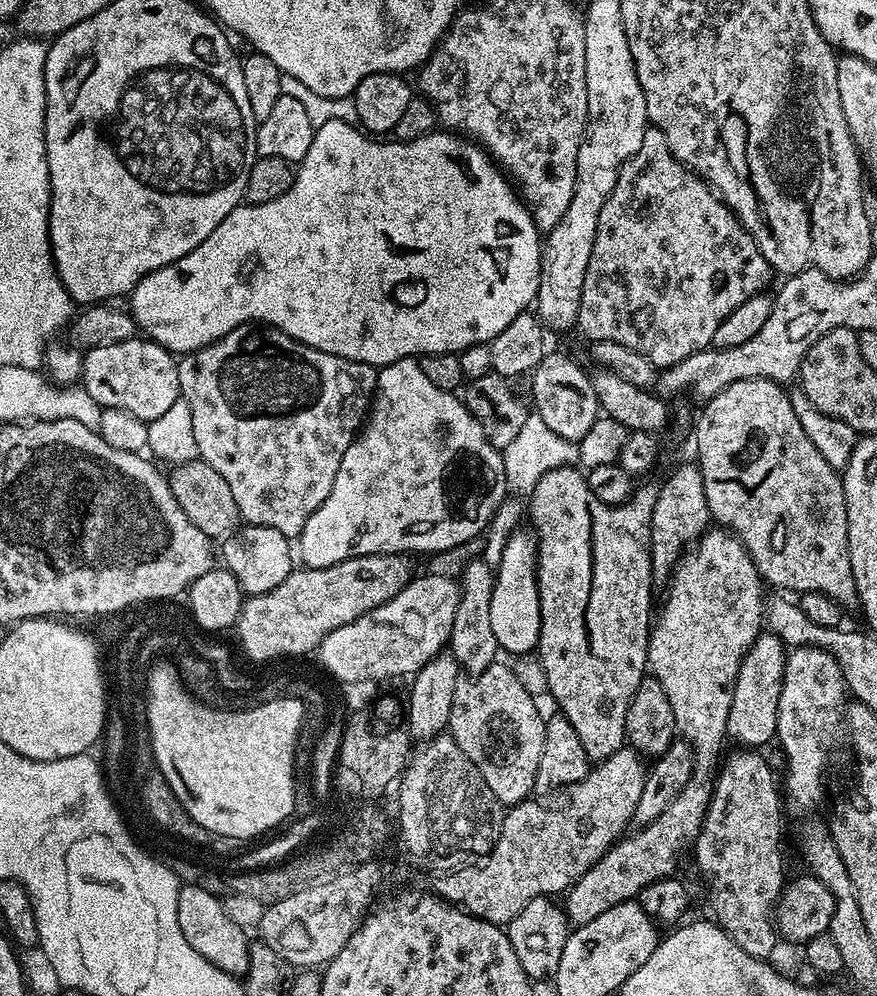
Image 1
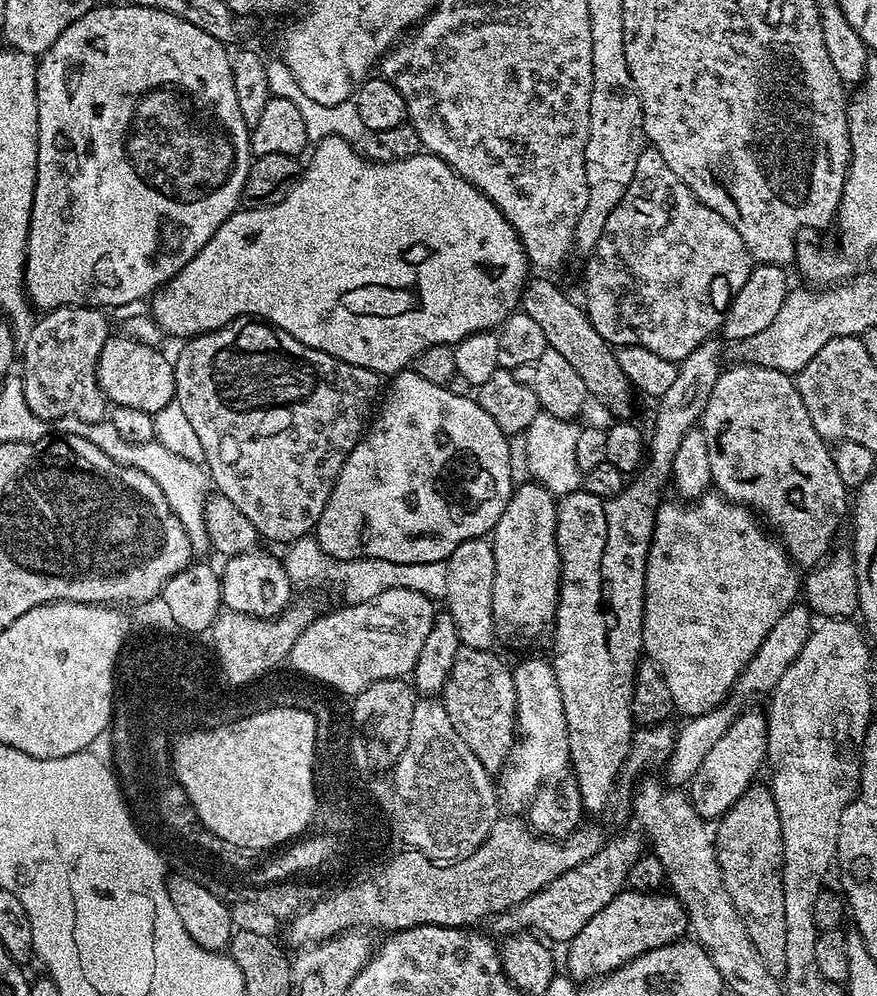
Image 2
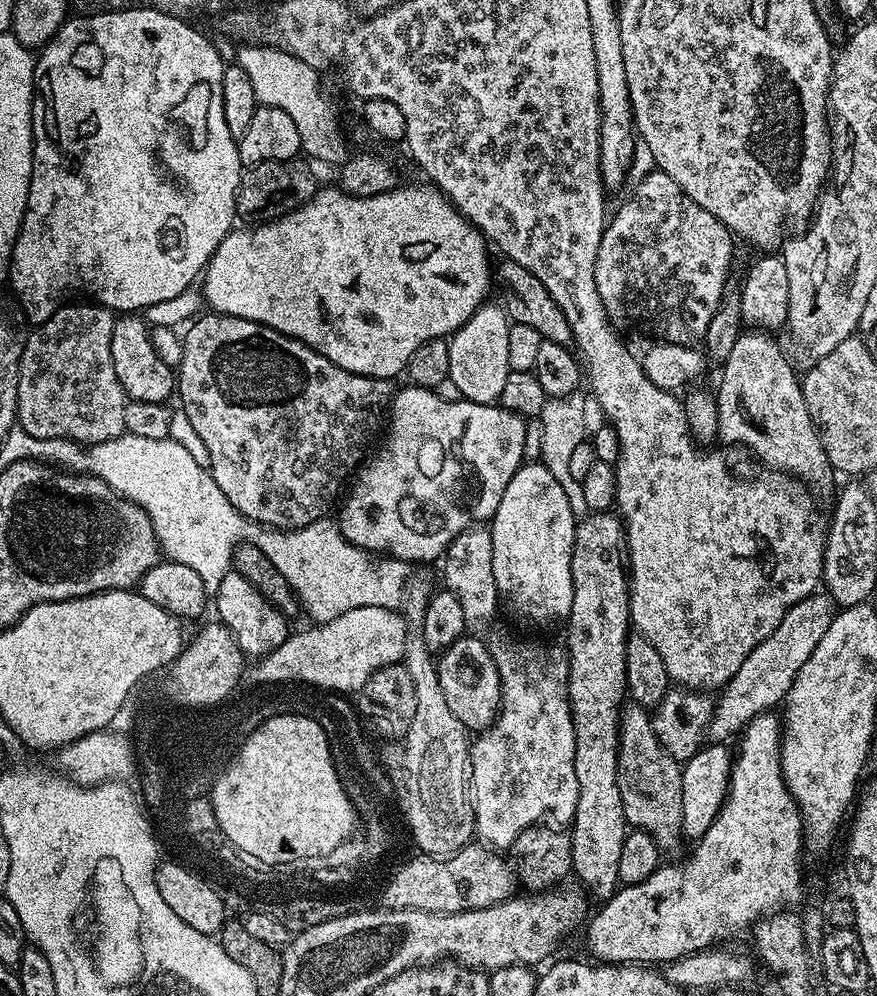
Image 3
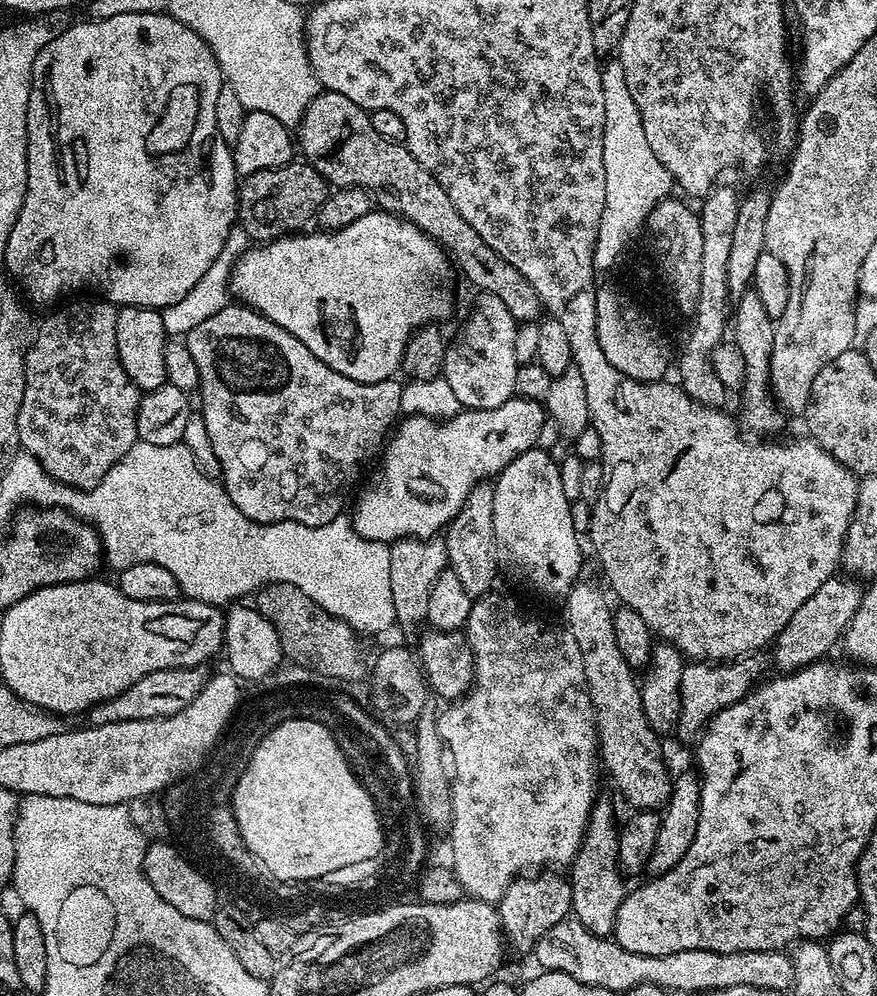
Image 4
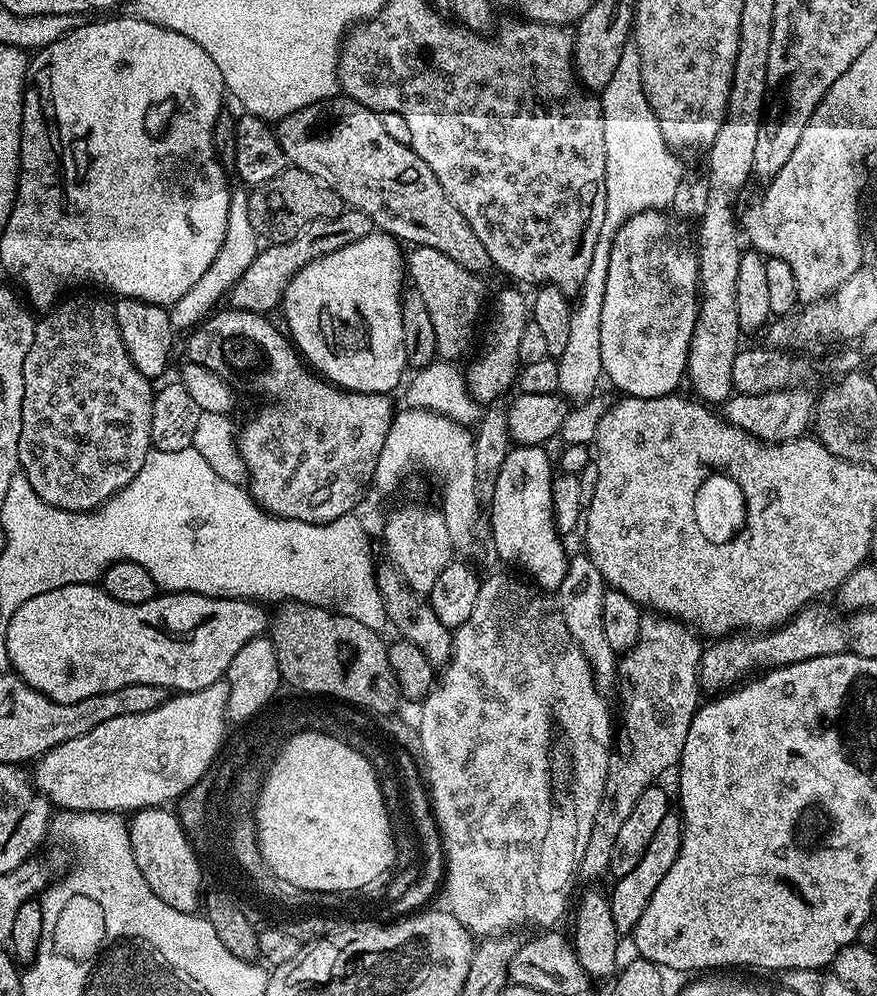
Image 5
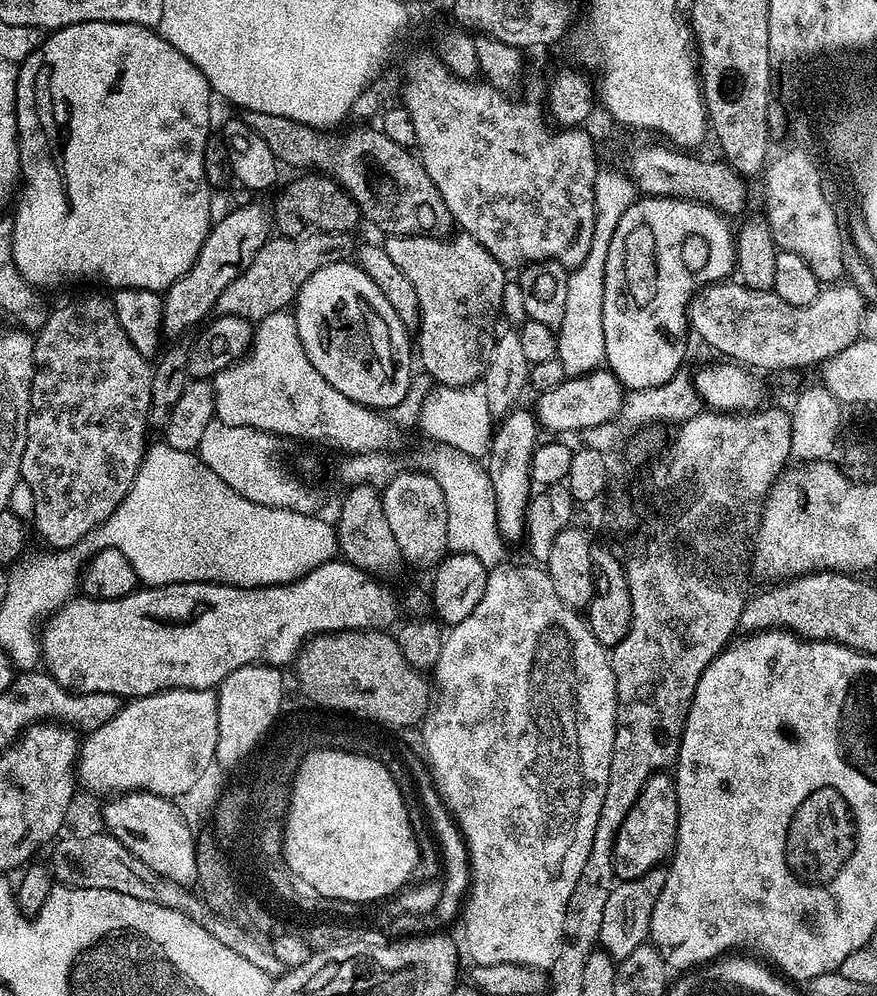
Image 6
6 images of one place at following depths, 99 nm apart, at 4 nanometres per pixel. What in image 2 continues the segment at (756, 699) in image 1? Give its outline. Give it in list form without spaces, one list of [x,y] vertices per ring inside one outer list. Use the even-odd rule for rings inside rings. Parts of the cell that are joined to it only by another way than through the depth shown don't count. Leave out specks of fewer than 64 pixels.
[[[741,711],[726,730],[726,734],[722,734],[722,738],[718,738],[716,745],[710,749],[710,754],[702,758],[702,766],[698,766],[698,774],[694,774],[690,785],[690,799],[698,815],[709,822],[719,821],[721,816],[725,816],[730,806],[757,779],[756,771],[759,770],[760,764],[762,768],[767,755],[767,715],[763,711]]]

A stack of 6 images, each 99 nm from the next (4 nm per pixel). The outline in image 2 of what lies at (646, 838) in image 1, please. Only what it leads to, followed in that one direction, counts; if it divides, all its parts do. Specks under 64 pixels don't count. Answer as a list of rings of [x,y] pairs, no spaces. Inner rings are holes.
[[[719,494],[675,503],[661,503],[656,511],[656,525],[648,547],[642,652],[662,670],[666,686],[670,686],[673,709],[687,718],[706,714],[729,699],[736,679],[750,658],[754,658],[766,634],[774,630],[774,622],[797,603],[802,592],[802,572],[779,539],[765,531],[751,508]],[[636,830],[624,832],[613,840],[612,837],[605,839],[598,854],[574,866],[574,870],[566,870],[566,874],[554,878],[554,882],[547,884],[541,892],[535,892],[526,902],[495,917],[490,927],[496,932],[504,932],[503,934],[531,930],[549,941],[571,942],[578,930],[582,930],[582,926],[586,926],[586,922],[590,922],[590,918],[594,918],[594,914],[602,910],[602,906],[606,906],[617,894],[625,891],[630,866],[634,866],[634,862],[638,862],[638,858],[645,855],[645,852],[645,837]]]

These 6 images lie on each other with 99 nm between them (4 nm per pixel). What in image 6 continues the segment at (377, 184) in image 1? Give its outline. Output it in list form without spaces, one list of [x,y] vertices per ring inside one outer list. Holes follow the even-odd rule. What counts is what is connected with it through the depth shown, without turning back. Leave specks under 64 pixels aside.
[[[341,262],[330,266],[322,266],[322,270],[314,270],[314,274],[310,274],[310,278],[306,279],[305,284],[300,288],[300,292],[296,295],[294,315],[298,322],[298,338],[302,338],[302,346],[310,358],[310,362],[314,362],[314,370],[318,370],[318,374],[322,374],[322,378],[326,378],[326,382],[330,382],[330,386],[334,386],[334,390],[338,390],[338,394],[346,394],[346,398],[350,398],[356,404],[361,404],[363,408],[371,408],[373,410],[396,408],[407,398],[408,387],[412,384],[412,364],[414,368],[413,353],[412,356],[408,353],[409,329],[404,328],[402,322],[398,322],[398,318],[392,315],[390,302],[386,302],[386,298],[374,286],[374,282],[364,273],[359,264]]]

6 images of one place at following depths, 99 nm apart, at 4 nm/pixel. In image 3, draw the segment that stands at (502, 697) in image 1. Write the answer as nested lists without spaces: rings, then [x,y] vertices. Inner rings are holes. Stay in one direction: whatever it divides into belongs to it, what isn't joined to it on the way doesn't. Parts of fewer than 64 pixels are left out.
[[[465,634],[460,637],[458,642],[454,642],[451,646],[444,652],[439,653],[438,663],[436,669],[438,670],[438,682],[442,682],[442,694],[446,698],[446,703],[450,706],[450,714],[454,714],[454,718],[458,718],[458,722],[464,724],[465,729],[473,730],[483,730],[489,728],[492,725],[492,721],[496,719],[496,714],[500,710],[500,679],[498,678],[498,666],[492,658],[492,651],[488,649],[487,643],[482,639],[479,640],[479,635],[476,634]]]

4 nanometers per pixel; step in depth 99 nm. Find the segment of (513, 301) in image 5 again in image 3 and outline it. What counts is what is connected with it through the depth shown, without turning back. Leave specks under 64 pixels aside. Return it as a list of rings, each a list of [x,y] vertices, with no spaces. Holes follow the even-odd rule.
[[[485,302],[468,321],[452,333],[448,340],[450,374],[461,391],[463,399],[475,404],[496,404],[512,371],[506,355],[506,342],[510,338],[510,321],[507,312],[496,302]]]

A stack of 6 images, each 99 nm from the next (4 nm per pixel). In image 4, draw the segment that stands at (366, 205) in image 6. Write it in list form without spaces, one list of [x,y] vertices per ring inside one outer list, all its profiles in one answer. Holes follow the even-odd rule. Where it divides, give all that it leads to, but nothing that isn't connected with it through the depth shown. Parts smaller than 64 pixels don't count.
[[[321,91],[311,100],[310,106],[304,111],[296,132],[298,148],[305,156],[307,163],[312,164],[324,179],[333,187],[360,187],[372,193],[375,203],[386,212],[394,213],[404,217],[405,220],[412,221],[428,236],[436,238],[451,256],[453,263],[461,272],[461,275],[469,280],[476,287],[477,293],[489,292],[494,294],[494,298],[502,298],[506,310],[518,322],[536,322],[541,319],[542,305],[534,286],[522,278],[522,272],[511,266],[505,259],[501,258],[496,250],[483,241],[478,230],[466,218],[459,214],[451,202],[450,196],[446,194],[445,188],[436,178],[416,158],[407,148],[407,145],[399,141],[383,138],[375,129],[371,113],[350,98],[343,97],[337,92]]]

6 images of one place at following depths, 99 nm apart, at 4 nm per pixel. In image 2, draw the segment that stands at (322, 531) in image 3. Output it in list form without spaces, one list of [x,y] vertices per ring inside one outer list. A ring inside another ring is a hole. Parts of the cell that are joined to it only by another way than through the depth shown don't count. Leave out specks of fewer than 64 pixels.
[[[105,418],[89,423],[87,428],[88,440],[94,442],[94,446],[103,450],[111,460],[116,460],[119,464],[126,464],[130,468],[142,470],[146,474],[150,474],[150,478],[154,478],[154,482],[158,482],[162,494],[166,494],[166,502],[170,502],[170,510],[174,510],[174,514],[182,522],[193,549],[197,553],[204,551],[207,553],[210,548],[204,521],[204,503],[208,501],[210,495],[210,477],[207,471],[201,465],[190,462],[186,458],[178,458],[178,454],[166,450],[166,446],[157,444],[155,440],[145,444],[126,442],[126,438],[122,438],[122,434],[118,434],[118,430],[114,430],[111,419]],[[310,536],[295,540],[284,554],[284,568],[293,585],[326,586],[330,582],[340,590],[347,605],[369,601],[388,589],[410,589],[416,593],[426,594],[433,600],[443,599],[447,587],[447,563],[445,561],[430,563],[394,563],[385,559],[334,561],[326,555],[317,541]]]

